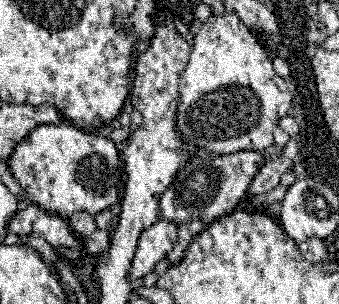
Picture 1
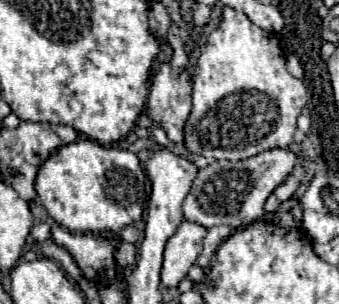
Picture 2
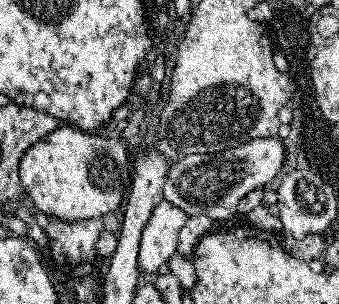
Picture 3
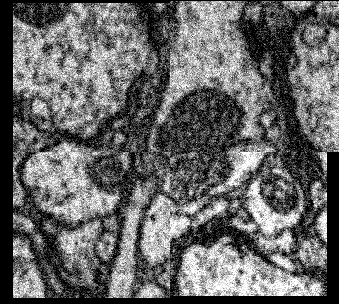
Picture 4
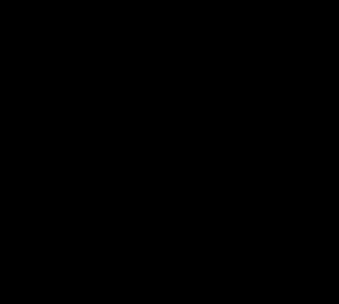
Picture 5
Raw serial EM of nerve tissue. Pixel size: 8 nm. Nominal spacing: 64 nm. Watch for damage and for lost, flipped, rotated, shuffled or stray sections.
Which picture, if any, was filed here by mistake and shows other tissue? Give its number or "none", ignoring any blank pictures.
none

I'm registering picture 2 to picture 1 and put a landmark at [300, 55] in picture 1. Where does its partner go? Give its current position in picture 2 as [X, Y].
[314, 57]

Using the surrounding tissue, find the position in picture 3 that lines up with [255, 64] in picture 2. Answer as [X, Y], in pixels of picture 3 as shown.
[241, 59]

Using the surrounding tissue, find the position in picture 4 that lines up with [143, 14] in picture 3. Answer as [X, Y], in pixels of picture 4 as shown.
[141, 24]

